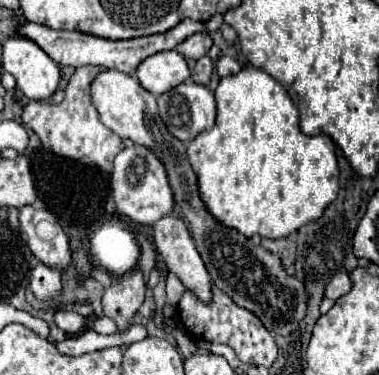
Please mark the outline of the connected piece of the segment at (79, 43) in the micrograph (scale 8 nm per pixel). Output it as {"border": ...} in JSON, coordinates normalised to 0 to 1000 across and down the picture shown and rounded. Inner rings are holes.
{"border":[[[488,51],[467,72],[446,77],[441,88],[388,93],[388,99],[361,99],[361,104],[330,104],[330,109],[288,109],[288,104],[224,93],[224,88],[208,88],[208,83],[145,83],[145,77],[129,77],[119,67],[66,56],[61,67],[45,67],[45,93],[92,109],[156,173],[187,173],[187,179],[266,173],[277,184],[314,184],[319,195],[351,195],[372,173],[377,157],[388,157],[388,152],[398,152],[398,147],[409,147],[420,136],[462,131],[483,104],[493,104],[499,93],[509,93],[509,88],[520,88],[530,77],[536,77],[536,67],[525,56]]]}

